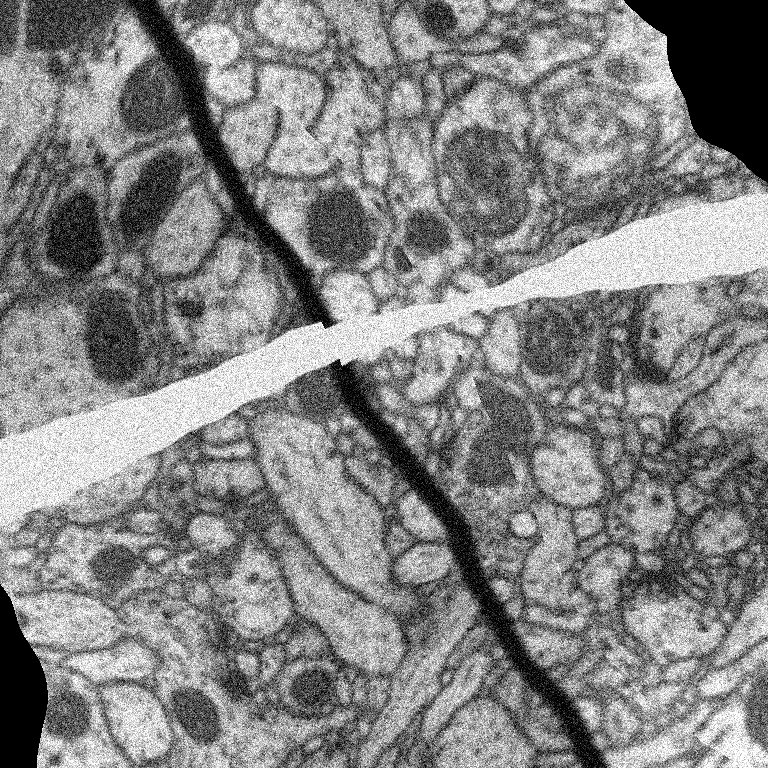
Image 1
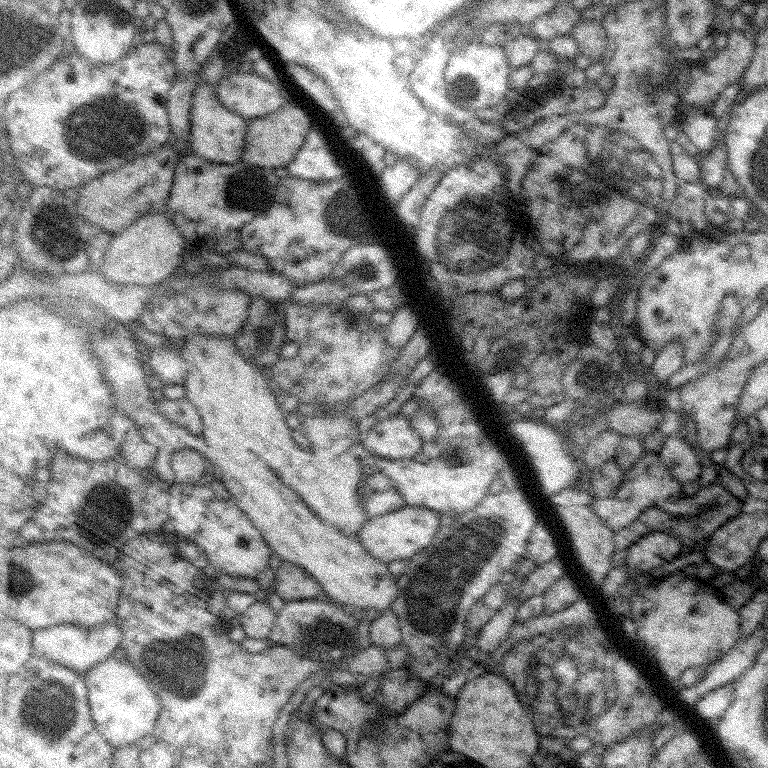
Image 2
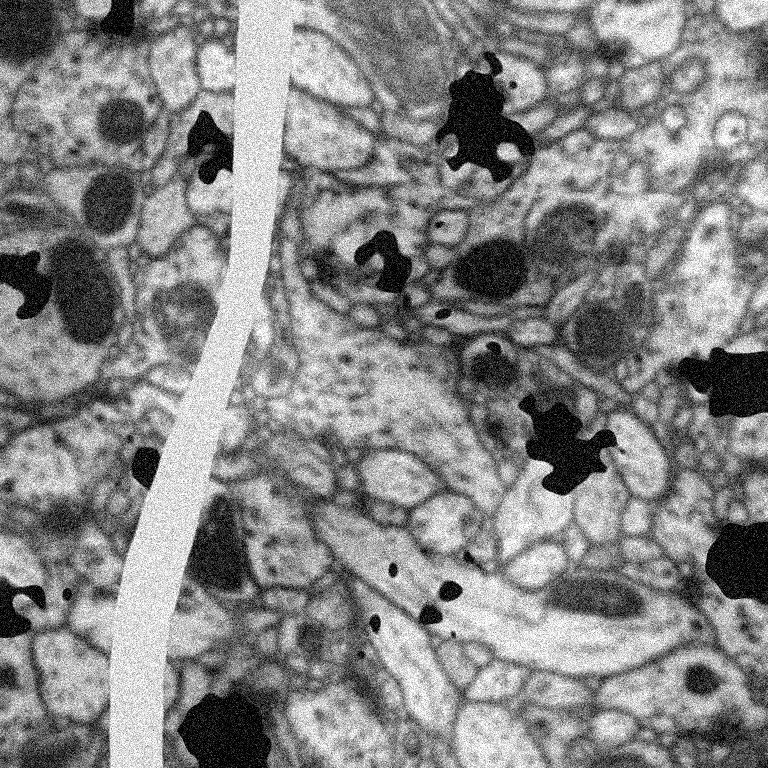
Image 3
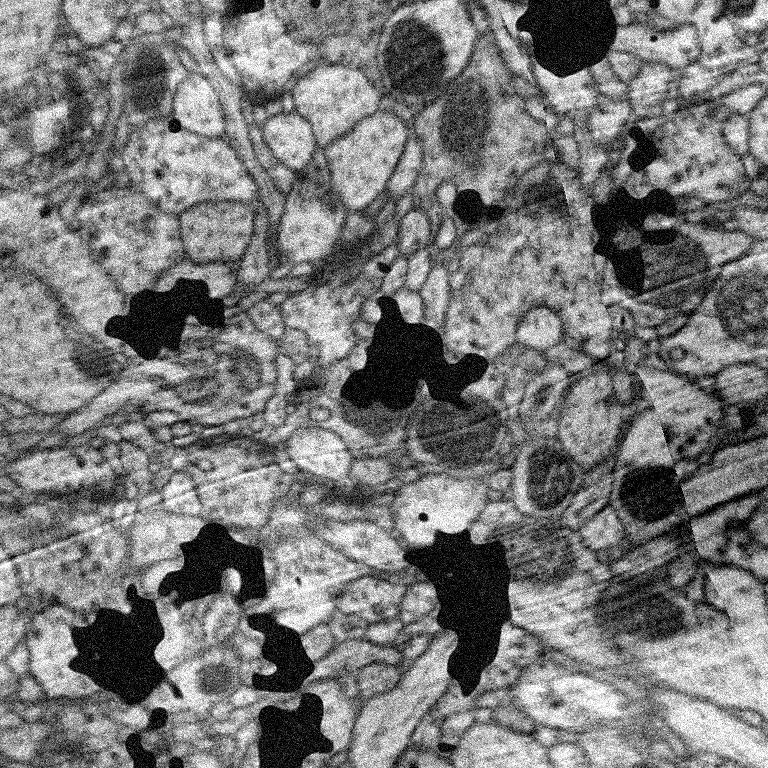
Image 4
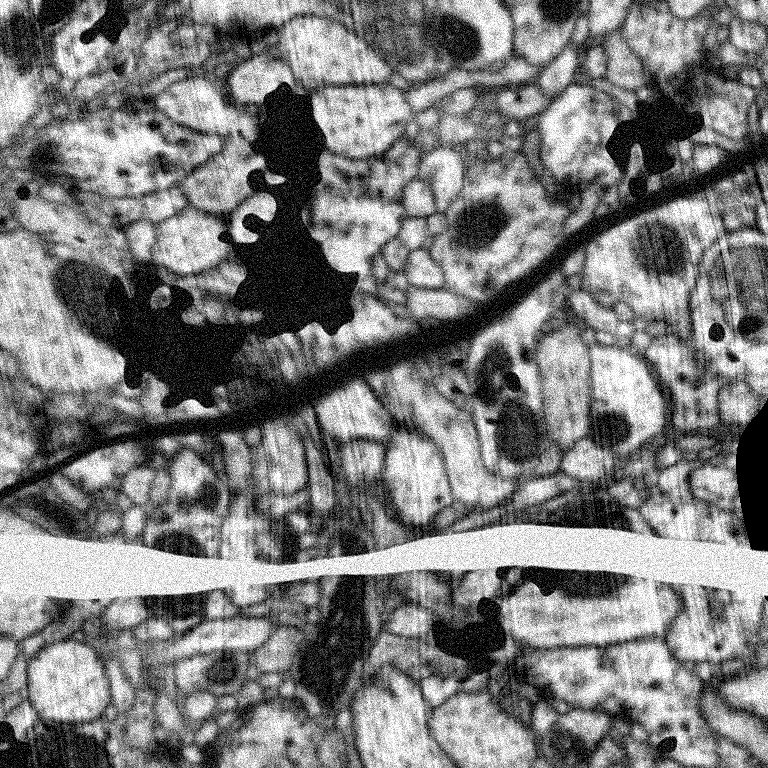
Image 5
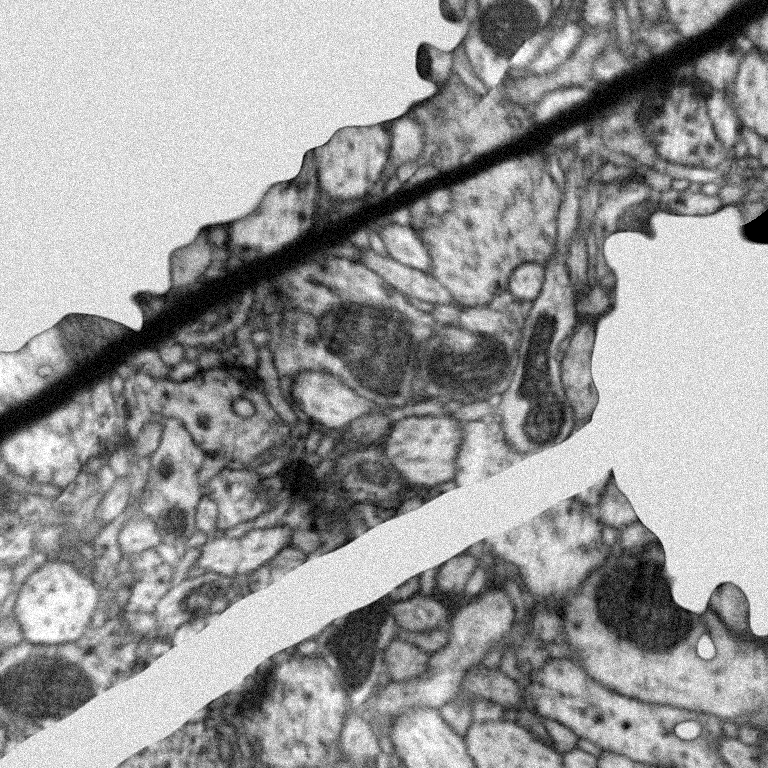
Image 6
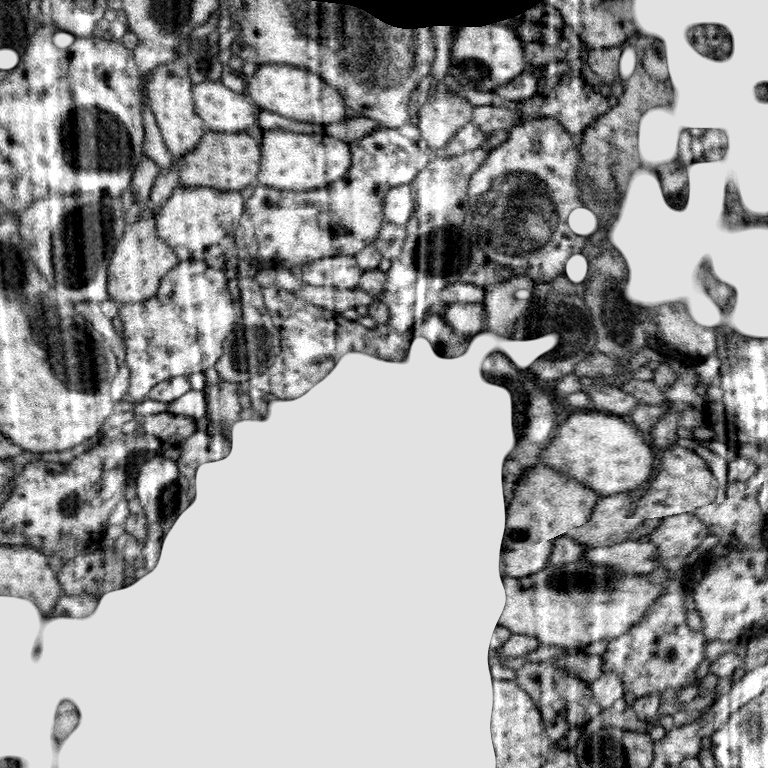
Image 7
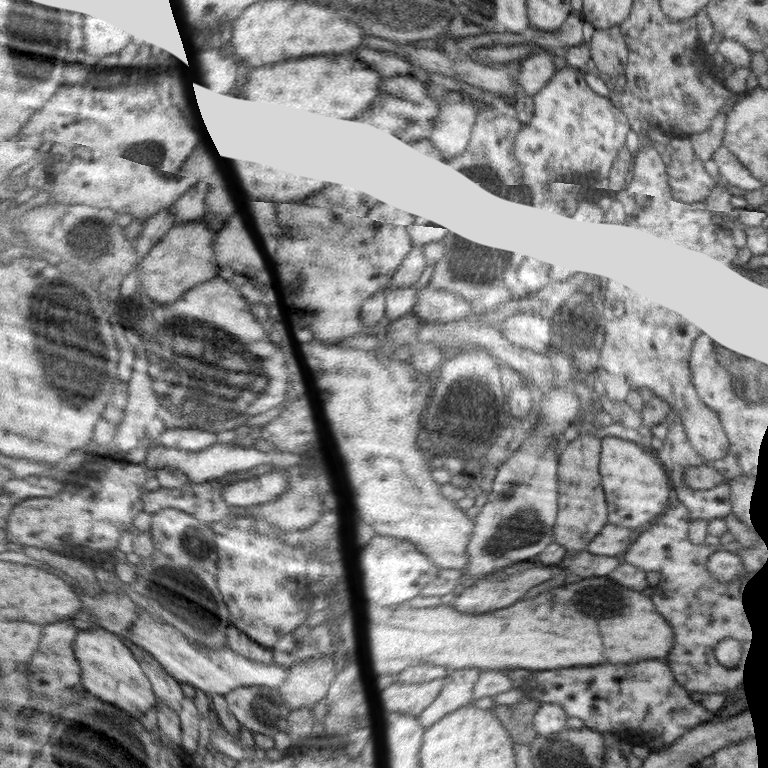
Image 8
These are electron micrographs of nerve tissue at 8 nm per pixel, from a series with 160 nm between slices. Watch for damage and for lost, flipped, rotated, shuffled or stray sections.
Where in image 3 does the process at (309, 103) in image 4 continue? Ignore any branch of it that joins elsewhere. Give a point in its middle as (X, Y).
(316, 64)

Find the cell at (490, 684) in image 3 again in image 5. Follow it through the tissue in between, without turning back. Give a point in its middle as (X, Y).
(437, 690)

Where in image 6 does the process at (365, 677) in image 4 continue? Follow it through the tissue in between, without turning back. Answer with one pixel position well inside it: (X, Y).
(402, 662)

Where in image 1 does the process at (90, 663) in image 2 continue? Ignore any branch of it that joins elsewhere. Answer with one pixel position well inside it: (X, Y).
(135, 660)

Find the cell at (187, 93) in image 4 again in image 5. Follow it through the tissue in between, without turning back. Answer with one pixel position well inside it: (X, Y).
(194, 103)

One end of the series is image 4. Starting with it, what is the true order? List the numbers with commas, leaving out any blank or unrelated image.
4, 6, 5, 8, 3, 7, 1, 2

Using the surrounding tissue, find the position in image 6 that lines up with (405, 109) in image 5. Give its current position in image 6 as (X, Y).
(382, 136)

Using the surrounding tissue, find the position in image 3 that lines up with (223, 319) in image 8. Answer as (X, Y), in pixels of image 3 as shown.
(203, 262)

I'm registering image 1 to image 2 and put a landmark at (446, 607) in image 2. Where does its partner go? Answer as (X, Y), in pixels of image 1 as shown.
(436, 639)

